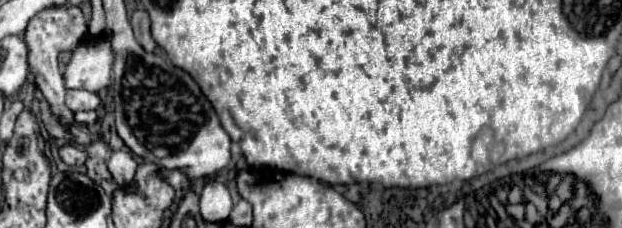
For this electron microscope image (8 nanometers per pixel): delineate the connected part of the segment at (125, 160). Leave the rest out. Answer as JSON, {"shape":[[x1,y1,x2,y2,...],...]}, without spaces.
{"shape":[[122,150,112,152,110,162,108,162,108,170,118,186,126,186,134,180,136,166,138,166,138,162,134,160,134,156,130,152,122,152]]}

